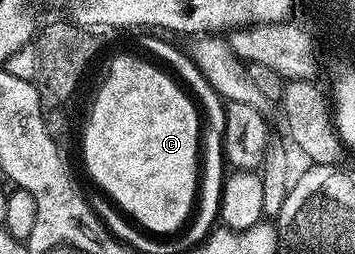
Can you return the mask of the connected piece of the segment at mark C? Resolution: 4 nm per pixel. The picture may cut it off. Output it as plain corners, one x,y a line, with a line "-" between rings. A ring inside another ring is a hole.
119,54
106,63
103,83
98,86
82,130
81,162
85,170
87,166
92,180
108,194
106,197
128,219
137,219
139,198
143,198
142,229
155,236
171,236
183,221
182,226
192,217
197,202
201,173
201,114
192,95
166,69
158,70
154,61
148,61
142,62
131,54

